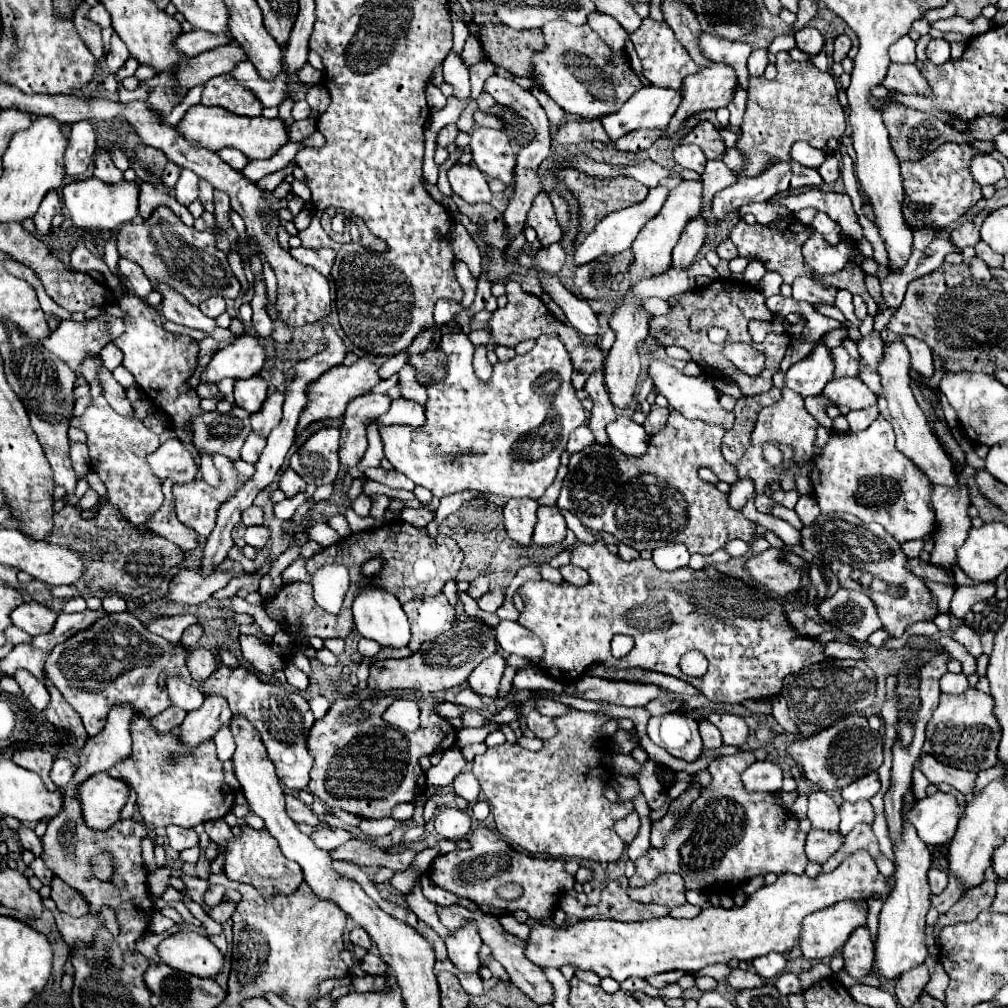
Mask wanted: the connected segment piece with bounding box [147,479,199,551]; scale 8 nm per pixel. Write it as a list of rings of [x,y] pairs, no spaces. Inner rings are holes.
[[[171,479],[163,481],[165,501],[163,501],[163,507],[151,517],[147,529],[151,529],[153,533],[173,541],[183,551],[195,551],[199,547],[199,539],[197,539],[197,533],[187,529],[185,525],[181,525],[177,515],[175,515],[175,497],[171,493],[173,485],[175,485],[175,481],[171,481]]]

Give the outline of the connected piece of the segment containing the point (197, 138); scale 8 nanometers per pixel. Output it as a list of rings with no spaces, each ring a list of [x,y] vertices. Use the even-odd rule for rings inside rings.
[[[195,105],[185,113],[183,121],[177,127],[185,135],[185,139],[195,145],[207,147],[211,151],[219,151],[221,147],[233,147],[239,149],[247,159],[269,159],[289,141],[287,125],[279,117],[241,117],[221,107]]]

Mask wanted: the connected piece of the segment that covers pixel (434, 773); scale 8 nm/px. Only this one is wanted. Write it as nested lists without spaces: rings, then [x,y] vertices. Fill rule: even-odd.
[[[445,751],[443,759],[425,773],[427,775],[427,783],[431,787],[443,789],[455,779],[455,775],[459,775],[465,769],[465,765],[467,763],[463,761],[461,751]]]

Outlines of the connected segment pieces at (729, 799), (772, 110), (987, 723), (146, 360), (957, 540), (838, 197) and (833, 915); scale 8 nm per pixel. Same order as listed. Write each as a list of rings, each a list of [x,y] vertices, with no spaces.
[[[739,751],[737,755],[721,757],[709,765],[709,773],[713,781],[705,787],[697,801],[691,803],[691,813],[675,823],[675,827],[667,833],[663,847],[649,847],[645,855],[635,861],[635,875],[629,879],[631,887],[643,887],[659,873],[679,873],[685,881],[687,889],[709,889],[709,887],[727,887],[743,883],[755,875],[765,873],[785,873],[791,871],[801,875],[807,865],[807,855],[803,851],[803,843],[807,833],[799,829],[799,821],[791,815],[783,805],[777,803],[773,793],[749,793],[741,783],[741,773],[755,763],[755,757],[749,751]]]
[[[789,53],[777,55],[777,77],[773,81],[765,77],[749,77],[749,101],[745,109],[745,117],[741,123],[741,139],[737,143],[737,149],[741,149],[747,155],[745,175],[755,177],[761,175],[765,169],[771,167],[771,159],[775,161],[787,161],[789,149],[795,141],[807,141],[815,149],[823,149],[829,139],[841,139],[845,133],[845,111],[837,99],[837,85],[831,73],[819,71],[811,63],[799,63],[793,61]]]
[[[967,689],[961,695],[941,693],[939,707],[927,723],[927,741],[923,745],[925,755],[933,755],[943,765],[983,771],[997,763],[997,745],[1001,739],[1001,727],[993,715],[993,699],[977,689]]]
[[[125,295],[121,299],[121,309],[127,313],[125,319],[125,333],[115,341],[115,345],[123,351],[123,367],[129,369],[139,385],[139,389],[155,403],[155,407],[163,409],[171,421],[173,431],[177,433],[177,439],[183,443],[191,443],[191,423],[197,415],[203,413],[199,405],[199,395],[197,391],[187,383],[189,377],[197,369],[197,359],[199,359],[199,341],[189,337],[189,335],[173,335],[163,329],[163,317],[157,309],[153,309],[147,301],[135,297],[135,295]]]
[[[959,483],[957,491],[951,491],[951,487],[943,487],[943,485],[933,485],[931,487],[931,503],[935,509],[935,517],[937,517],[937,527],[935,527],[935,535],[933,535],[933,551],[929,557],[929,563],[935,563],[935,567],[947,567],[947,571],[953,571],[953,567],[957,565],[957,557],[955,551],[965,543],[967,533],[971,529],[971,517],[967,513],[971,499],[969,499],[969,489],[967,485]]]
[[[809,189],[805,193],[787,195],[787,197],[781,197],[777,201],[767,201],[767,203],[781,205],[781,207],[789,209],[791,213],[797,213],[797,211],[801,211],[805,207],[815,207],[821,213],[829,215],[835,223],[839,223],[845,235],[849,235],[851,239],[857,239],[857,241],[863,239],[863,227],[859,225],[859,217],[857,217],[857,213],[855,213],[855,209],[851,205],[849,195]]]
[[[839,901],[827,909],[821,909],[817,913],[811,913],[805,917],[803,921],[803,933],[801,933],[801,951],[805,959],[823,959],[823,957],[831,957],[835,951],[839,951],[843,947],[843,943],[849,939],[851,931],[855,931],[855,927],[863,927],[867,923],[867,901]]]

